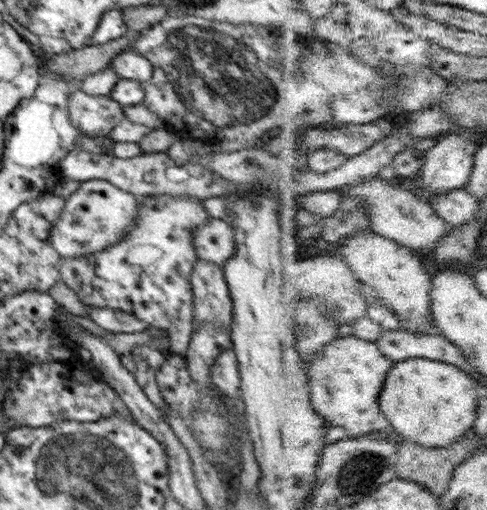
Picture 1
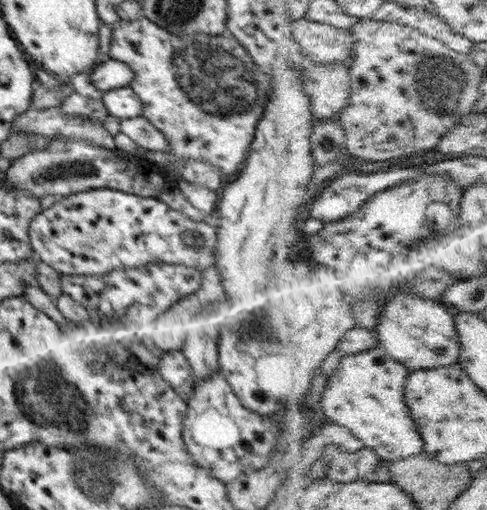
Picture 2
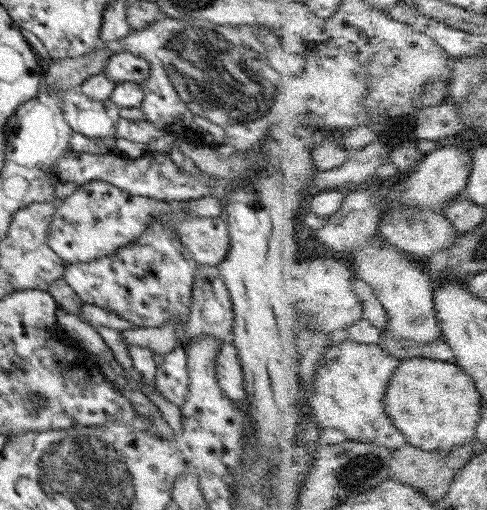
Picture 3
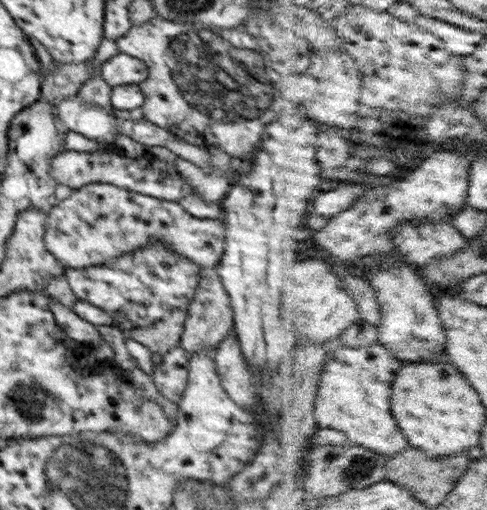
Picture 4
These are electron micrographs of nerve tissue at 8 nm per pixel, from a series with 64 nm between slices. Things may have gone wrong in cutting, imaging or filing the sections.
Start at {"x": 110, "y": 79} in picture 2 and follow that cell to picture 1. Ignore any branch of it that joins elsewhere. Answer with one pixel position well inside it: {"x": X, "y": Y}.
{"x": 130, "y": 65}

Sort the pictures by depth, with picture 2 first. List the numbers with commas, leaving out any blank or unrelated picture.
2, 4, 3, 1

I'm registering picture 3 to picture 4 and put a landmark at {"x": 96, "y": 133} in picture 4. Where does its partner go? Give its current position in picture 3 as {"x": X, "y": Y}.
{"x": 96, "y": 133}

